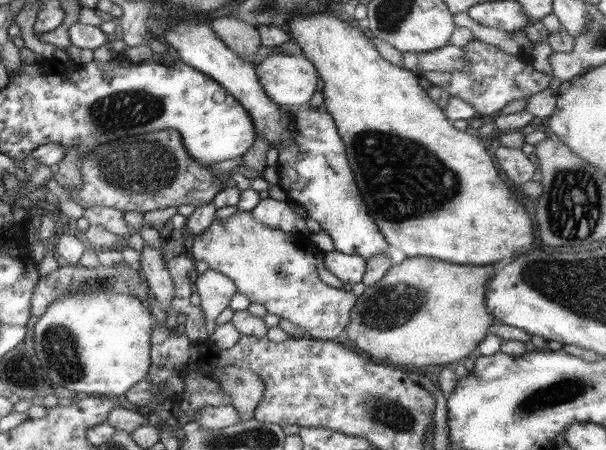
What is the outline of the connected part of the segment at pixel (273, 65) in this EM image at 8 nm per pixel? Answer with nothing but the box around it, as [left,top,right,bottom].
[254,52,319,110]

